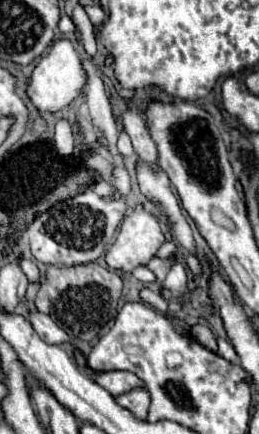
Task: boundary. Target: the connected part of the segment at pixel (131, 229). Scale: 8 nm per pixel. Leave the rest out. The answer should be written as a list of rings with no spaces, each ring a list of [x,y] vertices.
[[[138,207],[124,217],[120,233],[106,253],[106,265],[116,271],[132,273],[136,267],[150,263],[162,245],[164,233],[158,219]]]

